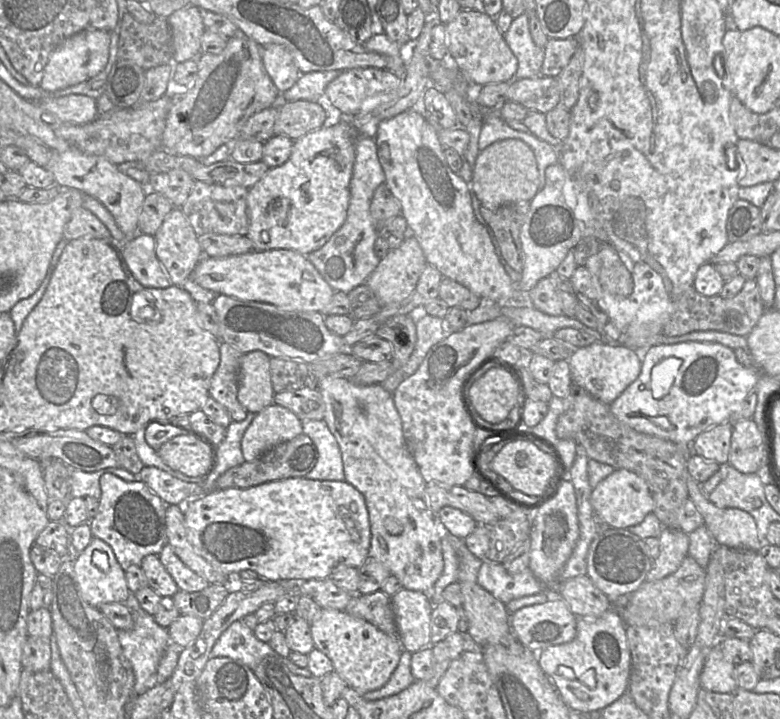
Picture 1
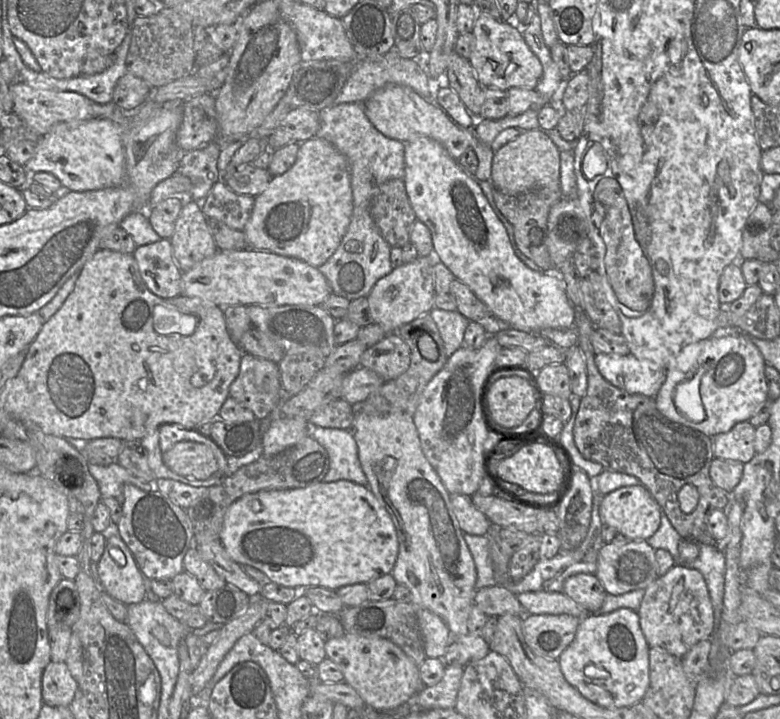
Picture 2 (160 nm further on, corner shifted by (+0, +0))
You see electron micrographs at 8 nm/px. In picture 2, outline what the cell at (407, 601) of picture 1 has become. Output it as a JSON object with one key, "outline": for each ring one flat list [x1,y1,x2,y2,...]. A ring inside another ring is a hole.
{"outline":[[417,608,416,616,426,656,442,659,452,640,449,627,439,615,428,609]]}

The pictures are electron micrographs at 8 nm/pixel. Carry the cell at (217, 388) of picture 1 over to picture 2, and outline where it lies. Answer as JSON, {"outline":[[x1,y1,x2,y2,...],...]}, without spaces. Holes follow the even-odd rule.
{"outline":[[244,353,239,373,229,388,229,397,262,420,284,399,278,364]]}

